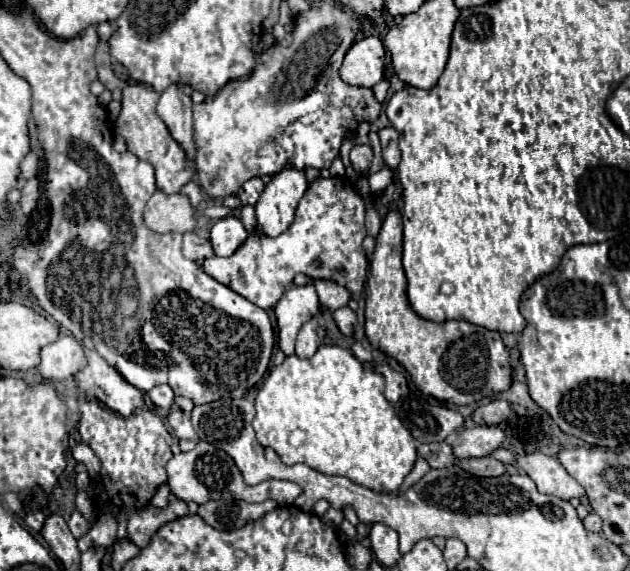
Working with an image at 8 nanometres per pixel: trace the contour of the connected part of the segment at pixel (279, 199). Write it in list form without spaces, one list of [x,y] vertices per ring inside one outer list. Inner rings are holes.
[[[289,168],[275,174],[255,204],[259,230],[271,238],[287,230],[295,218],[295,206],[299,204],[299,198],[303,198],[305,190],[305,172]]]

